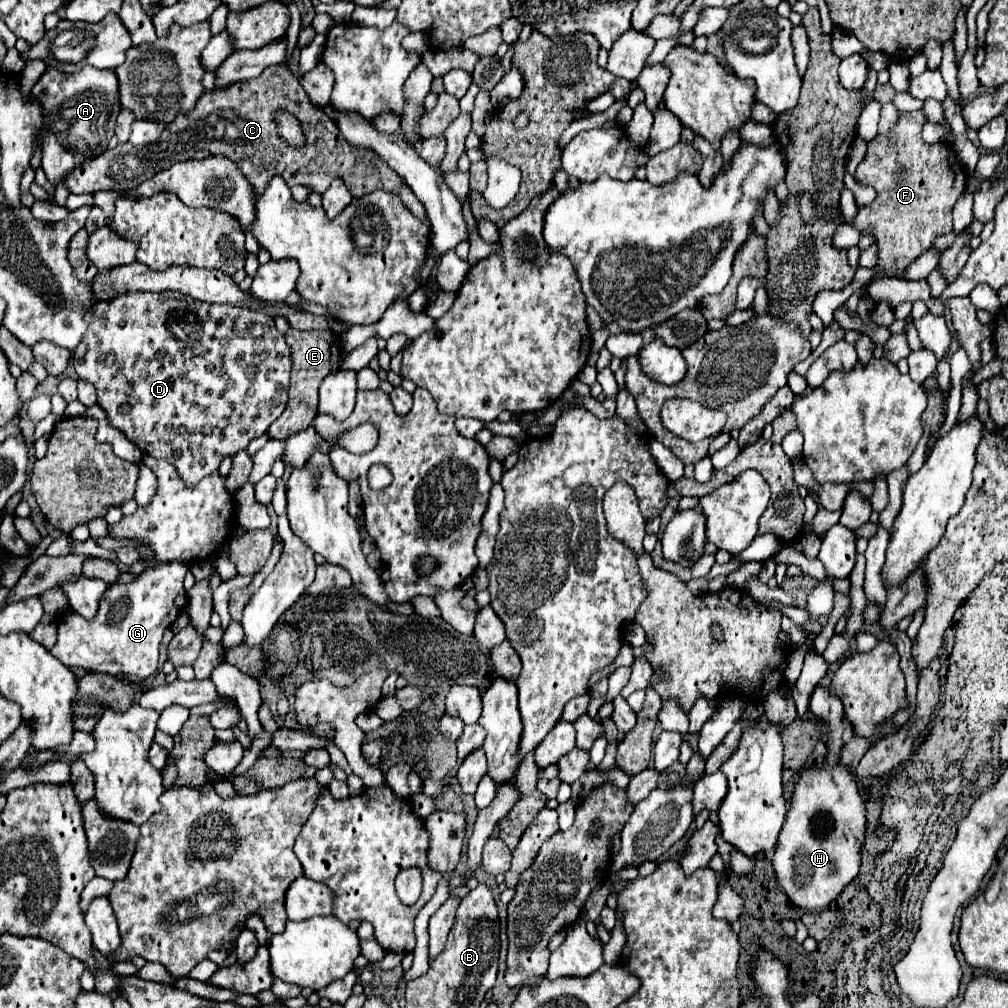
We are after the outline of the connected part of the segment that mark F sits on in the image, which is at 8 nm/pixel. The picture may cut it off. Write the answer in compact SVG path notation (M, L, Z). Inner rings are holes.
M923 111L903 113L889 135L877 135L869 143L865 161L855 171L855 181L875 187L877 197L873 203L858 208L851 225L861 233L873 233L879 249L877 269L885 271L885 277L905 279L907 267L929 251L937 237L951 233L951 211L967 183L967 175L949 145L929 145L921 139L923 123ZM897 169L903 169L903 173L897 175Z

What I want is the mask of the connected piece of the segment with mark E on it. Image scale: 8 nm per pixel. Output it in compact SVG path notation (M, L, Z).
M331 329L325 331L287 331L285 341L291 347L291 385L289 385L289 401L283 415L271 423L267 429L269 439L287 439L293 433L307 429L317 417L317 389L321 381L339 369L341 359L341 339Z

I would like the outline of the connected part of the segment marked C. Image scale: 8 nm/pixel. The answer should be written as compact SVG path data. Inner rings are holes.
M271 65L257 79L205 93L189 113L177 113L155 143L141 147L133 143L119 143L115 149L101 153L101 157L73 167L63 177L63 183L71 193L95 193L103 189L131 191L137 189L141 181L147 181L155 173L169 169L179 161L191 159L201 149L209 149L213 155L225 155L237 161L259 195L263 195L275 175L281 175L289 187L303 185L315 193L323 193L335 177L341 177L355 199L375 189L399 193L399 189L405 187L401 177L397 177L397 173L393 173L393 169L389 169L389 165L385 165L385 161L381 161L373 151L365 151L363 147L357 149L345 141L339 127L327 117L327 113L311 105L299 79L287 69L287 65ZM277 111L287 111L297 117L305 135L303 147L297 149L279 135L275 123Z

